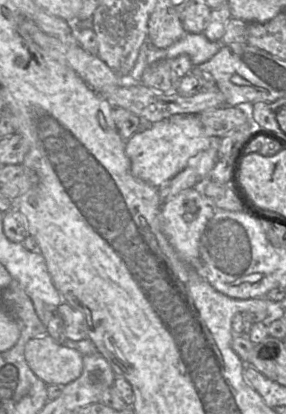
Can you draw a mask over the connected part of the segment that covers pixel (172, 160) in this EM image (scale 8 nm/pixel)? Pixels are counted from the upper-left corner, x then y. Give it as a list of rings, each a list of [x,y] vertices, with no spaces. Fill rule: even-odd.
[[[176,114],[153,123],[143,132],[134,133],[125,143],[125,153],[130,159],[132,174],[159,187],[181,172],[191,157],[207,150],[219,139],[207,135],[199,114]]]

